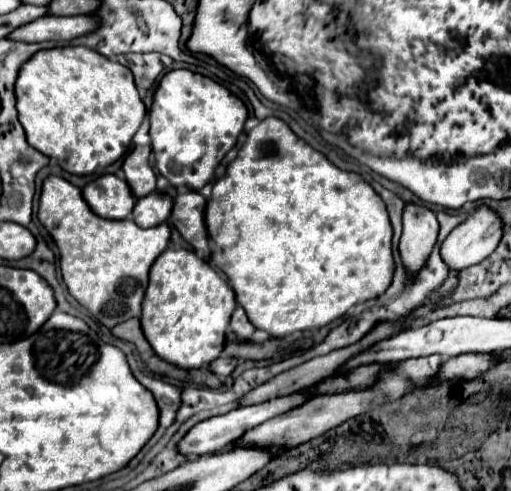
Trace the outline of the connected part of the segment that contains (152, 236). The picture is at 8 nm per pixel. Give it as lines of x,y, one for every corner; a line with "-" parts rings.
47,177
39,199
39,221
53,235
61,251
61,273
69,293
105,327
139,317
153,261
167,249
171,229
167,223
141,229
131,219
103,219
85,203
81,189
63,177

